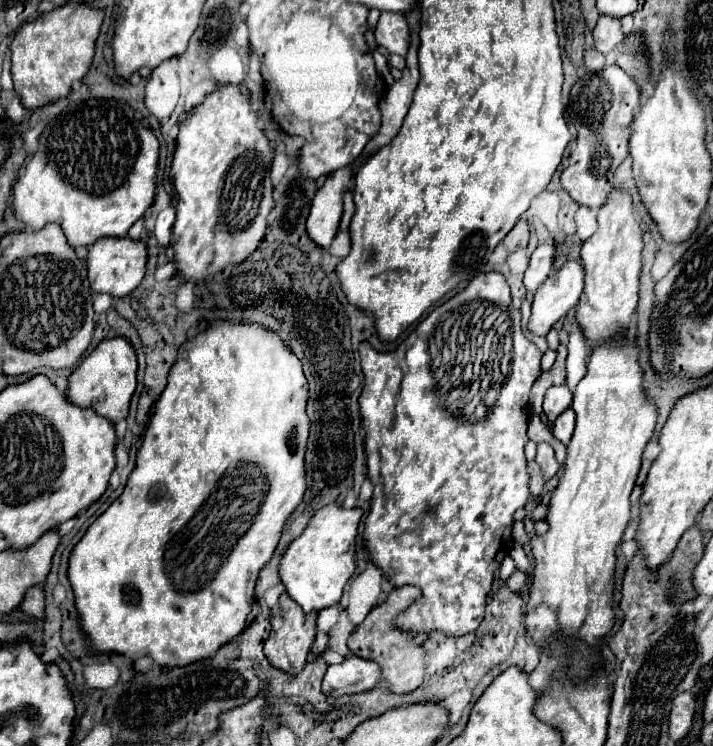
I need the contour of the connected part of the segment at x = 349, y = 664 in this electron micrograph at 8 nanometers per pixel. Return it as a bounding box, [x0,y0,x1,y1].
[322,656,382,696]

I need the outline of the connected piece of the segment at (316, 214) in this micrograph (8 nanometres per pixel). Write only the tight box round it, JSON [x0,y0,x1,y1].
[306,156,362,248]

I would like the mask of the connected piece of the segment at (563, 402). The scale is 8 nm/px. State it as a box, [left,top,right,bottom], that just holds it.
[544,384,572,422]

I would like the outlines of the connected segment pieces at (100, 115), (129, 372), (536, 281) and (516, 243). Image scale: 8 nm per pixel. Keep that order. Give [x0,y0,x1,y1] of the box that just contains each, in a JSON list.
[[14,98,158,248],[68,336,136,422],[524,240,558,294],[504,218,530,250]]

